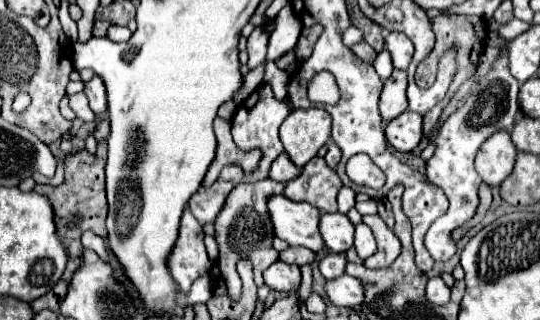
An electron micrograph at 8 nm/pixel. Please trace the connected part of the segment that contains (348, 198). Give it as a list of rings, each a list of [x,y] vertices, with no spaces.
[[[343,187],[343,189],[339,191],[337,201],[339,201],[339,211],[341,211],[341,213],[347,213],[347,211],[355,205],[355,191],[349,189],[349,187]]]

